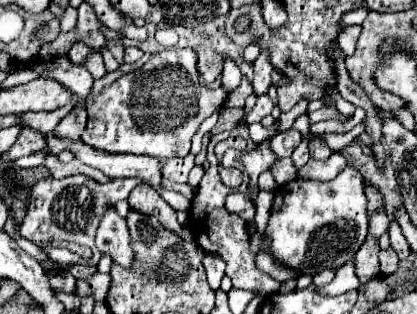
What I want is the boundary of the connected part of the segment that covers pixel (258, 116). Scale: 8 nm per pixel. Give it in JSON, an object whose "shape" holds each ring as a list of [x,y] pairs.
{"shape":[[[263,95],[263,97],[257,97],[257,103],[255,107],[247,113],[247,123],[255,123],[255,121],[261,121],[265,115],[269,115],[273,109],[273,101],[269,99],[269,95]]]}

